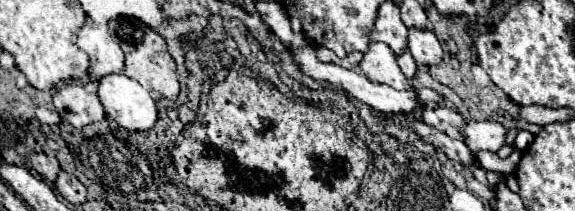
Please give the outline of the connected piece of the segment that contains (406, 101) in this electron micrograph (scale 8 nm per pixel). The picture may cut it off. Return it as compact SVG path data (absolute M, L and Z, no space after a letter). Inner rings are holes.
M286 46L286 48L288 48L288 54L292 56L294 64L300 68L302 74L306 74L306 76L310 76L310 78L314 78L314 80L318 80L318 82L328 82L328 84L332 84L334 88L346 92L348 96L352 96L352 98L356 98L356 100L368 104L370 108L374 108L374 110L378 110L378 112L386 112L386 114L408 114L408 112L414 112L414 110L418 110L418 108L424 106L424 104L420 102L416 90L394 90L394 88L390 88L390 86L386 86L386 84L372 84L366 76L362 76L362 74L358 74L358 72L354 72L354 70L342 68L342 66L338 66L338 64L334 64L334 62L328 62L328 64L320 62L320 60L316 58L314 46L302 46L302 48Z

